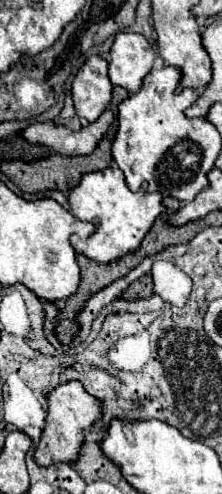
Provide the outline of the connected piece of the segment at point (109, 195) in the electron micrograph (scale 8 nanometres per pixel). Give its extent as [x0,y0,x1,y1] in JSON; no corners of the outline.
[67,165,165,263]

